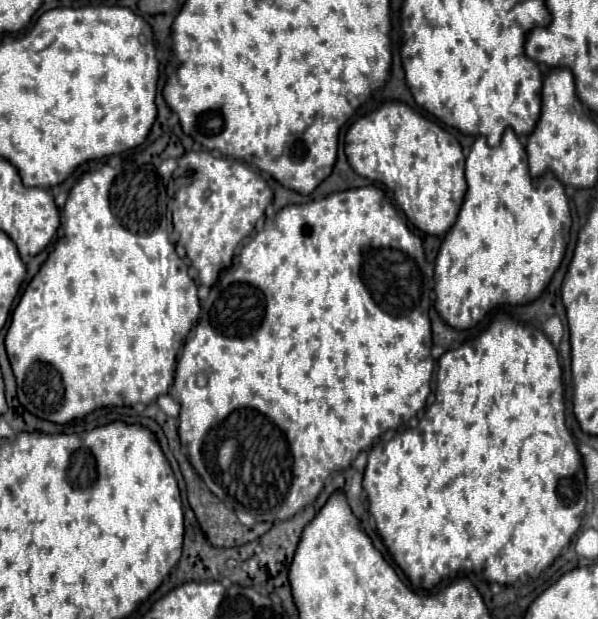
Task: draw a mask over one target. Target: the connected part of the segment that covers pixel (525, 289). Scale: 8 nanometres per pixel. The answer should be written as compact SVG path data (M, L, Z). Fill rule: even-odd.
M506 129L498 147L490 147L484 137L478 137L466 159L468 193L458 213L454 227L446 233L436 257L436 311L442 321L454 329L476 327L490 311L502 305L526 305L536 301L550 285L556 269L564 259L570 241L570 207L564 187L551 174L546 173L537 185L528 173L526 149L512 129Z

